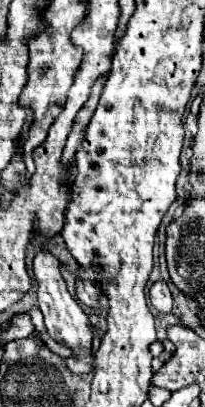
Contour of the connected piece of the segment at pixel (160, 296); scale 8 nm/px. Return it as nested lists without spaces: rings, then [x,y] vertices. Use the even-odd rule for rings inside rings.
[[[163,279],[153,283],[153,287],[149,289],[149,299],[151,299],[151,305],[155,309],[159,309],[161,313],[169,313],[171,311],[173,299],[171,299],[171,291],[169,291],[169,287],[167,287],[167,283]]]

